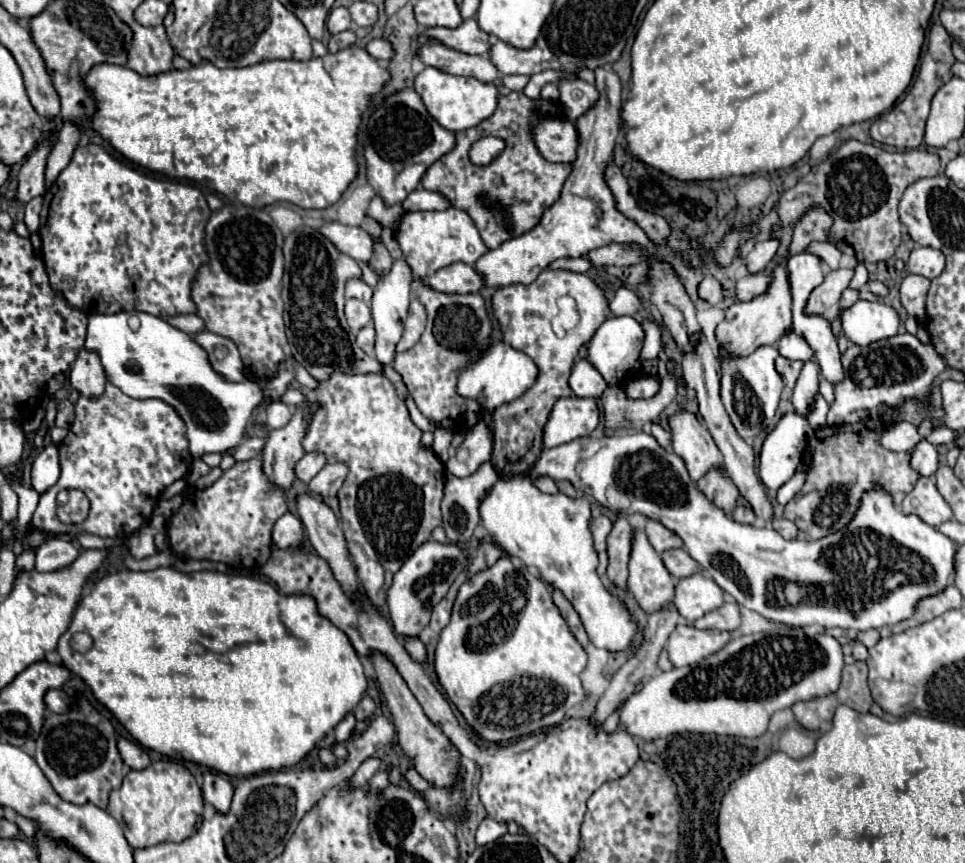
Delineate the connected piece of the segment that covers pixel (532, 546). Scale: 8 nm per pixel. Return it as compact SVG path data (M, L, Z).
M500 477L482 501L480 517L484 529L508 555L538 567L540 575L566 595L596 647L616 653L632 645L638 629L634 615L620 597L604 587L594 567L594 547L592 537L588 537L590 503L586 499L570 499L562 493L546 495L528 477Z

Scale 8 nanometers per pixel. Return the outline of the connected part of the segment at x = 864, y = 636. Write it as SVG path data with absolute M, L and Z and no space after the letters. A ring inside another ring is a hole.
M869 630L866 632L859 632L854 637L862 642L867 648L874 646L880 639L880 634L877 630Z

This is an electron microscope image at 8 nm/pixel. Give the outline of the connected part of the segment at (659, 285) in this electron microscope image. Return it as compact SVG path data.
M652 259L648 285L654 289L652 303L662 313L662 323L670 329L680 353L688 353L692 349L692 333L700 333L702 327L696 323L696 309L680 279L672 273L670 265Z

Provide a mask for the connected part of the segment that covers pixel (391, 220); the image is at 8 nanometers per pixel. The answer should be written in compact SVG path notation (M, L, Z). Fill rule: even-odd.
M374 197L368 207L368 217L376 219L382 227L394 227L402 215L404 215L402 205L384 205L380 197Z

